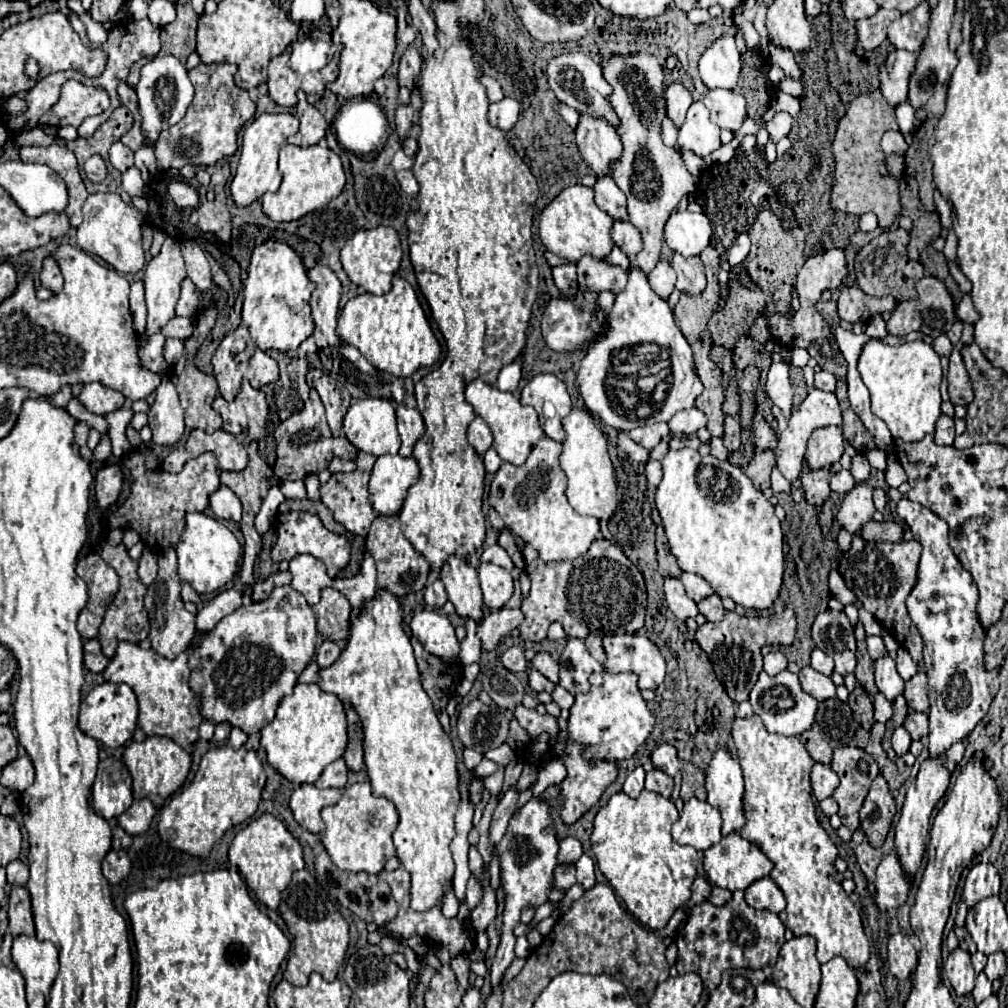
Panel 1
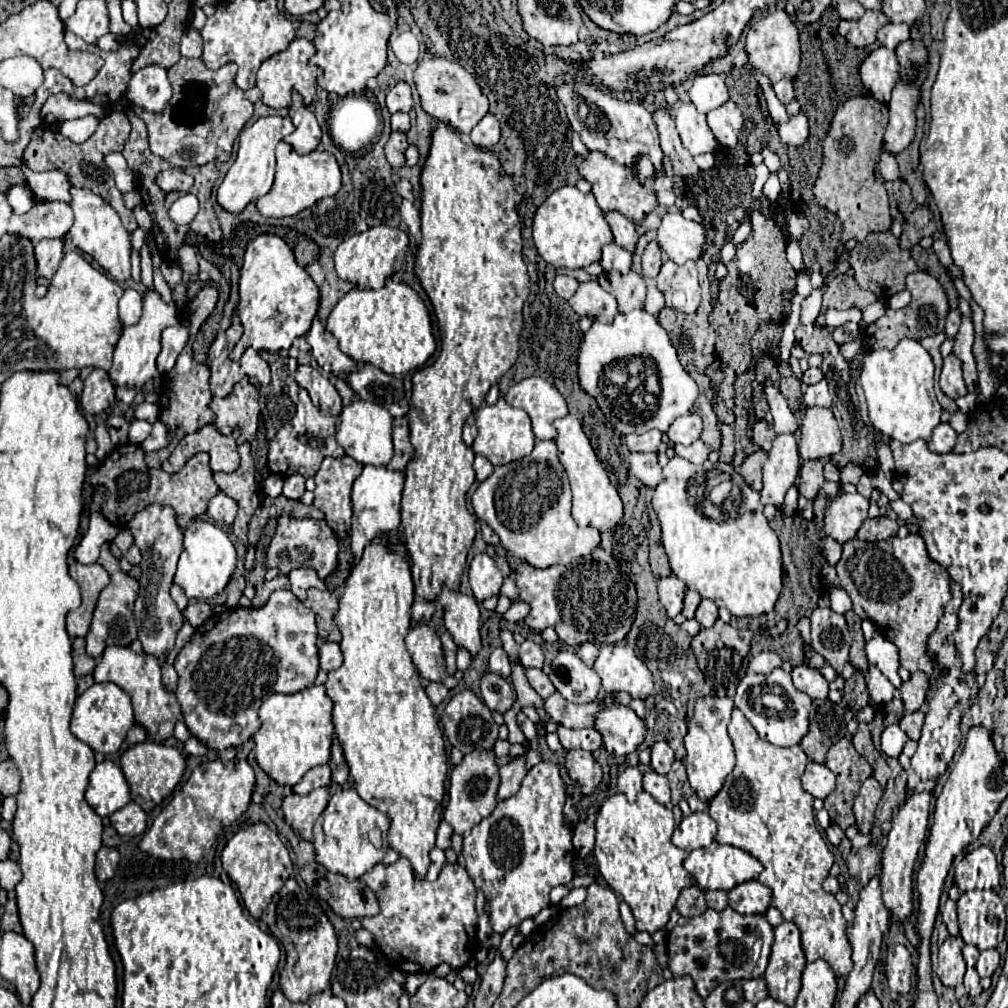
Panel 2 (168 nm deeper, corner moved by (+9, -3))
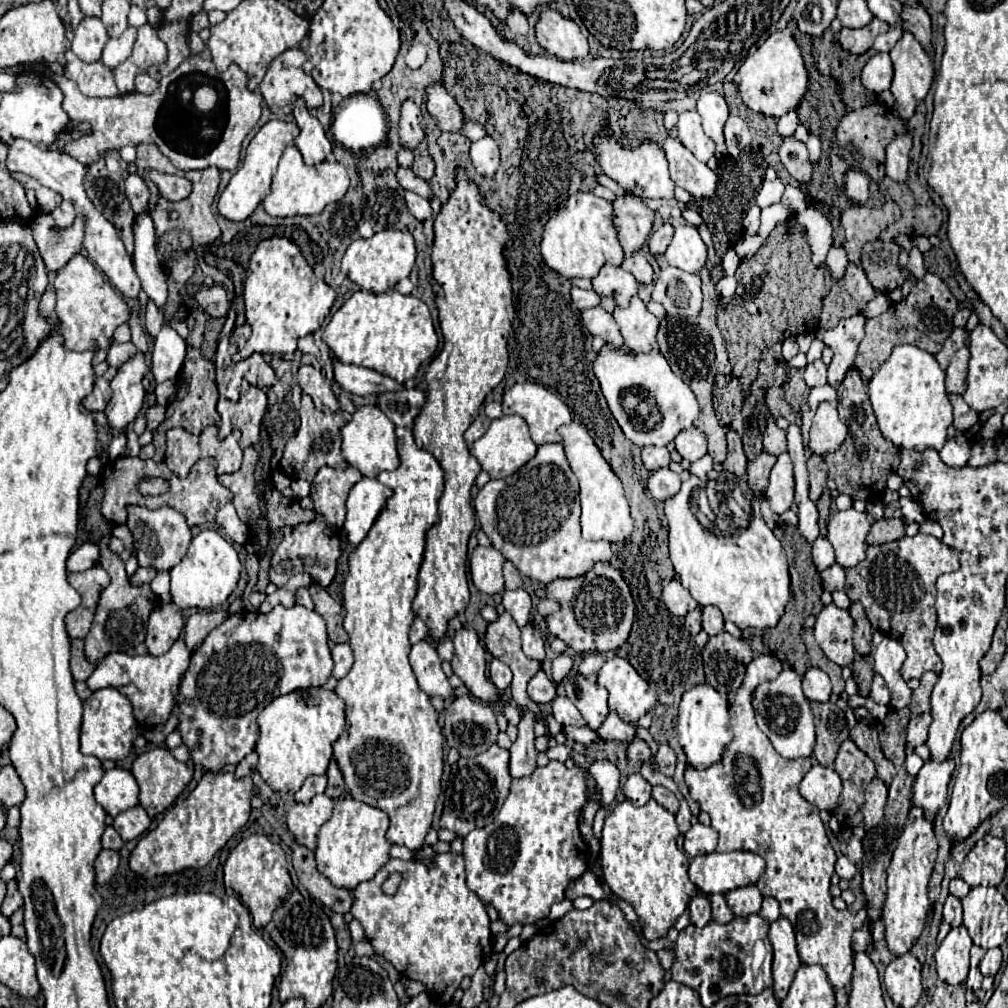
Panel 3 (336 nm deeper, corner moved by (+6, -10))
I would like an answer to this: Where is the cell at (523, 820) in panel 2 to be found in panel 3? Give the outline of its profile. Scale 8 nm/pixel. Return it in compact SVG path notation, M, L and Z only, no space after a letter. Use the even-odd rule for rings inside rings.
M549 761L545 767L537 767L531 775L513 779L509 795L507 795L507 799L505 799L499 815L489 825L485 825L481 829L473 829L463 839L463 857L465 857L465 871L467 871L467 887L471 891L475 891L481 897L481 901L491 903L499 911L499 917L501 917L503 923L507 923L507 925L515 925L515 923L527 925L527 923L535 923L535 921L547 917L551 905L557 903L557 901L561 901L561 899L565 899L565 889L571 883L571 879L579 879L585 873L585 869L587 869L587 855L583 851L589 851L589 849L587 849L587 845L585 845L585 841L581 839L581 833L579 833L579 815L585 809L585 805L589 803L591 795L593 795L593 791L587 787L587 771L585 769L581 769L577 765L573 765L571 769L567 769L559 761Z

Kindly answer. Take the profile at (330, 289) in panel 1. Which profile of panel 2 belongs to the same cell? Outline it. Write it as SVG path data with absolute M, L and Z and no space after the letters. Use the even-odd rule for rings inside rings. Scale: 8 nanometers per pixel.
M316 316L312 320L312 328L306 334L306 342L312 348L312 356L316 358L318 366L324 372L332 372L332 374L344 374L356 368L356 362L350 360L350 356L346 356L340 348L338 348L338 340L326 332L324 324L320 322L320 318Z

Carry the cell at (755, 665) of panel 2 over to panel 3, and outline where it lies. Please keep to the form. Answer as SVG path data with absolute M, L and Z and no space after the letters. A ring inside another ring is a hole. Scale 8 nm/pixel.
M755 655L753 661L747 665L745 679L741 687L735 691L735 701L731 703L729 715L733 725L733 741L727 745L725 755L719 763L707 769L693 769L687 765L685 769L685 783L691 791L691 797L699 803L701 811L707 811L711 817L711 827L719 833L717 851L731 851L731 849L745 849L761 855L767 861L765 873L757 887L763 895L771 895L781 903L781 915L793 923L795 937L797 937L797 951L803 963L821 965L827 973L827 979L833 987L849 987L849 979L853 973L851 965L851 935L853 935L853 915L849 909L837 911L831 905L829 895L829 877L835 873L837 855L829 843L825 825L819 817L819 809L813 807L799 795L799 783L803 775L811 767L811 759L783 759L767 739L767 735L757 727L755 713L753 713L753 695L755 689L775 679L781 673L781 661L775 655Z

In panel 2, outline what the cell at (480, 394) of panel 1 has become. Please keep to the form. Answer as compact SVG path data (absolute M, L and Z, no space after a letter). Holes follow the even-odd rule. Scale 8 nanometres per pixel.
M498 398L496 404L482 404L480 408L474 410L474 416L478 426L478 436L472 444L472 450L476 454L484 454L494 466L510 464L532 452L536 438L530 426L530 418L526 416L526 412L512 408L504 398Z

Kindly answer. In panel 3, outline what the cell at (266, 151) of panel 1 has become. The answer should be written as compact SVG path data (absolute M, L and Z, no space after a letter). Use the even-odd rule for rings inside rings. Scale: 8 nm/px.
M271 119L259 129L259 133L251 139L251 143L247 147L247 155L245 155L241 167L235 171L229 185L225 187L225 191L219 197L217 209L225 219L229 219L229 221L245 221L257 209L257 205L269 193L271 177L277 171L277 163L279 163L281 153L285 151L287 145L293 143L297 133L299 133L299 127L295 123L287 123L287 121L281 121L281 119Z

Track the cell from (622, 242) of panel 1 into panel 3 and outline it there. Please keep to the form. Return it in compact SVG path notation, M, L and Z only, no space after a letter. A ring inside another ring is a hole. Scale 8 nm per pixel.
M605 265L593 279L593 291L597 295L611 297L619 307L627 307L631 297L637 295L637 281L621 267Z

